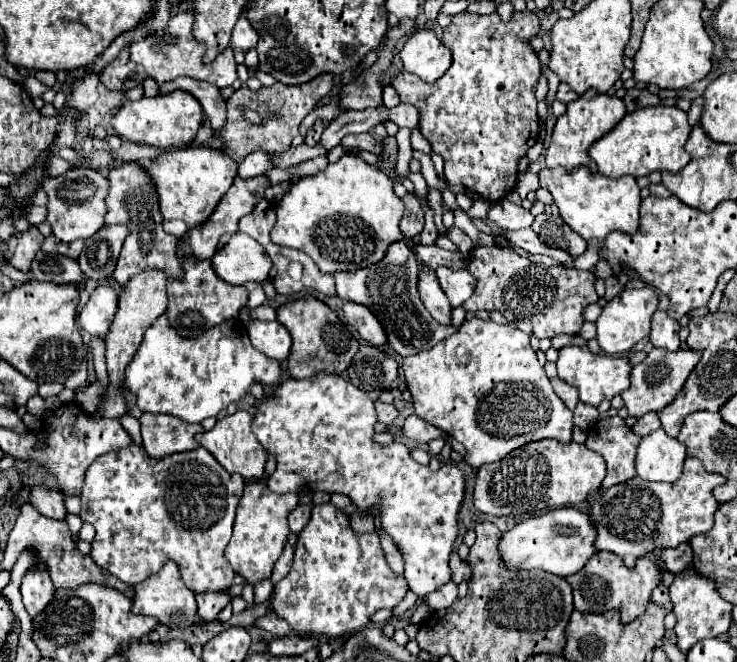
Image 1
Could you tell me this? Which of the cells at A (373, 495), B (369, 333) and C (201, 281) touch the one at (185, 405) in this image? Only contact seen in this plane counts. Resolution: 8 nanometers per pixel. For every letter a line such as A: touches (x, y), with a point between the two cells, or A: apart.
A: touches (278, 384)
B: apart
C: touches (195, 335)

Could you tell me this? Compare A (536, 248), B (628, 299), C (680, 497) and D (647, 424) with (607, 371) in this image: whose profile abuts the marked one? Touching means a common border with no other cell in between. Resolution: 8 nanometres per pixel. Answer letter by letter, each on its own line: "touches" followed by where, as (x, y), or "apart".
A: apart
B: touches (612, 354)
C: apart
D: apart

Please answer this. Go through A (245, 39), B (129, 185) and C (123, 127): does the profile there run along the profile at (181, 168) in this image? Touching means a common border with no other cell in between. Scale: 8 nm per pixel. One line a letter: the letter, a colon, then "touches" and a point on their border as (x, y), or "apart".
A: apart
B: touches (159, 203)
C: touches (178, 148)

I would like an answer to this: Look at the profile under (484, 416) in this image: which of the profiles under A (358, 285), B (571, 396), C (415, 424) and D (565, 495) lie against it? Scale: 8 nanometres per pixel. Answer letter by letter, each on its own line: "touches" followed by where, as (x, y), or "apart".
A: touches (432, 346)
B: touches (559, 397)
C: touches (432, 424)
D: touches (525, 444)

